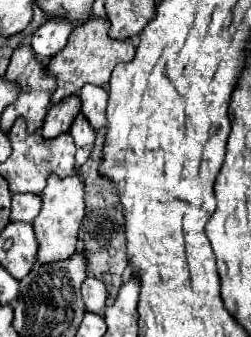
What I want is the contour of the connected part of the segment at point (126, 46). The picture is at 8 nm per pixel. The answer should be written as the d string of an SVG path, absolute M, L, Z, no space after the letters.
M100 18L86 20L84 24L80 24L72 30L64 50L46 64L46 72L52 74L58 82L58 88L52 94L52 104L58 104L66 96L78 94L80 88L88 82L96 84L96 86L106 86L114 66L120 62L130 62L134 58L132 40L112 40L108 36L108 28L110 28L108 20L100 20Z

